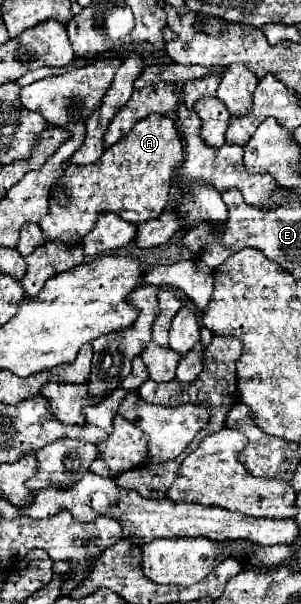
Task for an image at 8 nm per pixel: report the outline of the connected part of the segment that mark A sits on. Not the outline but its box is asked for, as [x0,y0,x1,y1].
[39,116,183,244]

